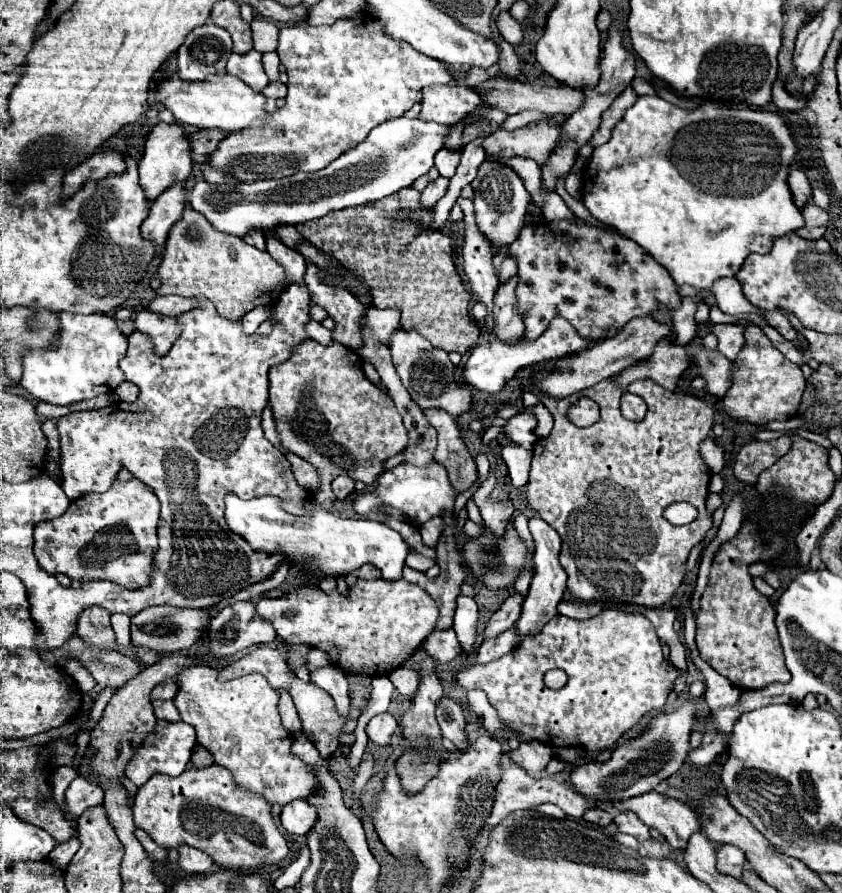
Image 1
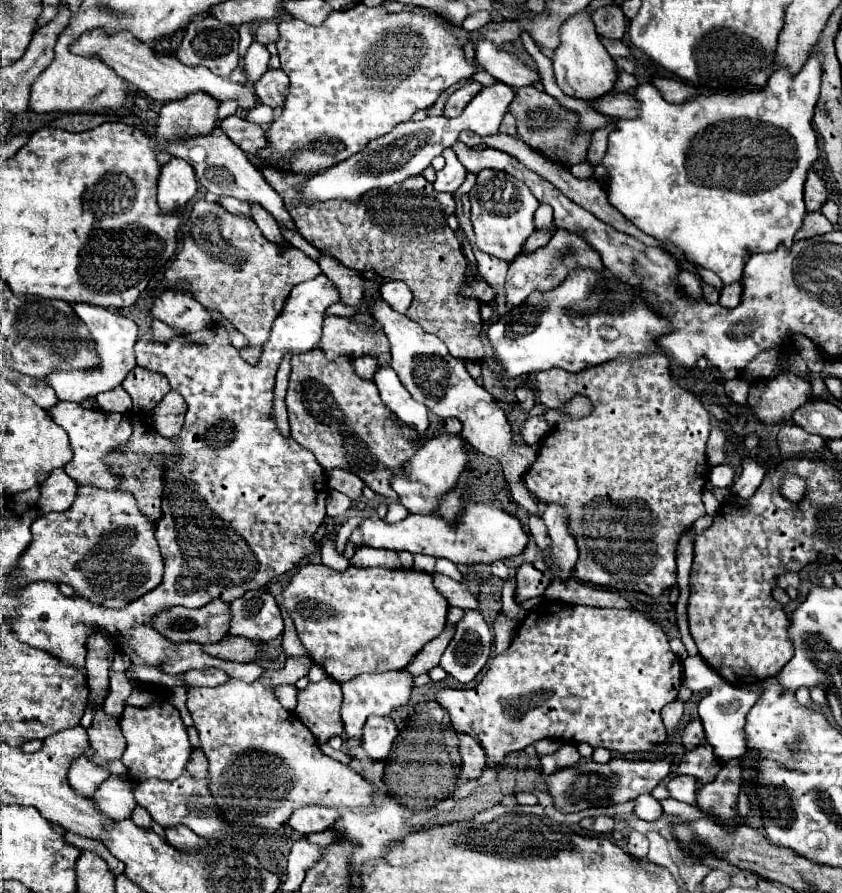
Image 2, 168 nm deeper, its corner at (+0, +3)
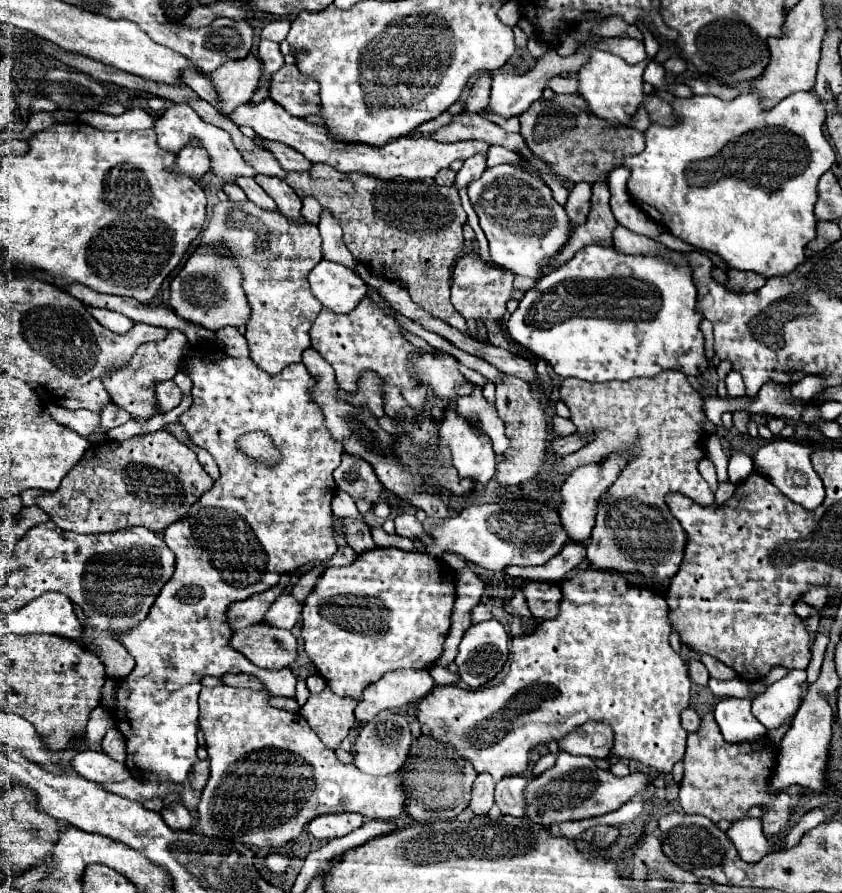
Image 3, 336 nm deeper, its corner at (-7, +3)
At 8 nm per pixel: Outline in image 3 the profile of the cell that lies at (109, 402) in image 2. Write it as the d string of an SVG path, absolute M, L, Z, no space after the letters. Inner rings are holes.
M170 331L164 341L140 345L124 367L118 367L118 369L112 367L110 371L106 371L102 383L104 383L112 403L126 409L132 417L138 417L138 419L150 419L154 415L160 415L162 411L158 409L158 399L156 399L154 389L158 383L168 381L178 373L178 367L182 361L182 349L186 343L188 341L180 331Z

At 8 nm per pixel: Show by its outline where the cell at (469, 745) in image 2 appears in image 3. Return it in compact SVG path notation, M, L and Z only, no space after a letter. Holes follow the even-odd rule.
M486 773L478 775L474 785L472 785L472 799L470 799L470 809L474 815L486 815L492 805L494 805L494 779Z

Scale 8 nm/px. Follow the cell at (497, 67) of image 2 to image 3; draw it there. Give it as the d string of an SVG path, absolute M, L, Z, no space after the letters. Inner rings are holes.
M554 77L550 81L550 89L554 93L570 93L570 95L576 95L578 93L578 83L576 83L576 77Z

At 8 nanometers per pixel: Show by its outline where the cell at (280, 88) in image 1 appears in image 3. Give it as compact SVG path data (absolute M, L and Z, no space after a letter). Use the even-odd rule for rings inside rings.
M284 65L280 71L276 71L272 75L270 97L296 117L308 117L308 115L320 113L320 85L310 75L302 75L296 65Z

